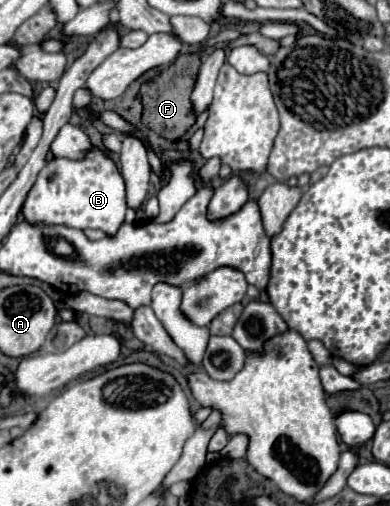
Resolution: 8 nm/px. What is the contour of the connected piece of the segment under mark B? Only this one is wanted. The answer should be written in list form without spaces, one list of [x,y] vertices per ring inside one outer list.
[[[93,146],[79,160],[51,158],[39,172],[35,186],[25,198],[21,214],[29,224],[45,226],[69,226],[69,228],[99,228],[107,234],[115,234],[123,224],[127,212],[125,180],[111,160],[107,150]]]

